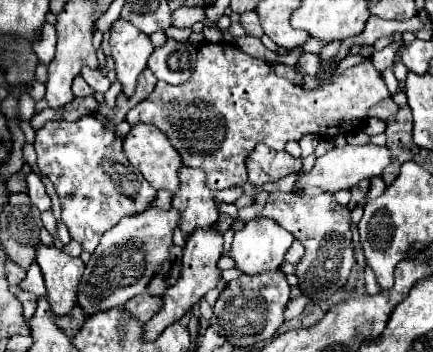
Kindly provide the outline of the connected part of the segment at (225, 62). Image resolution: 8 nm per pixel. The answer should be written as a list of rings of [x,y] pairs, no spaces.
[[[202,43],[198,47],[198,63],[192,77],[182,85],[170,85],[164,81],[156,83],[152,95],[132,107],[126,115],[130,125],[152,123],[160,127],[170,143],[180,151],[184,165],[202,167],[208,177],[210,189],[226,189],[246,183],[246,157],[258,143],[282,151],[288,141],[300,141],[304,135],[322,135],[338,137],[348,135],[352,129],[358,129],[368,117],[370,107],[388,99],[390,93],[384,85],[380,71],[374,69],[372,61],[364,61],[356,67],[342,71],[332,85],[308,91],[300,85],[294,85],[286,77],[276,75],[274,67],[262,59],[250,57],[232,43]]]

